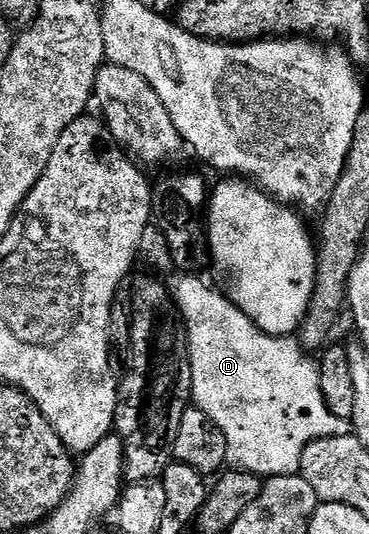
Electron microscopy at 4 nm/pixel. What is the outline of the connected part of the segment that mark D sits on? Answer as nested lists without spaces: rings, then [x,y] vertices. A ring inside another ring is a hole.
[[[180,272],[177,277],[179,278],[175,282],[170,282],[169,292],[175,302],[175,308],[179,310],[179,316],[183,319],[183,328],[187,331],[186,355],[189,366],[189,397],[195,400],[192,401],[194,408],[205,411],[205,415],[209,415],[209,419],[213,419],[213,423],[217,423],[217,427],[221,427],[221,435],[225,435],[225,443],[227,444],[227,459],[234,468],[256,473],[264,479],[268,477],[293,477],[299,473],[301,455],[305,451],[305,447],[309,447],[309,443],[326,437],[352,436],[350,420],[338,418],[326,405],[325,395],[322,394],[321,389],[321,379],[319,378],[319,366],[314,360],[311,362],[307,358],[310,356],[294,336],[274,337],[268,333],[262,333],[253,323],[253,319],[249,319],[249,315],[245,315],[245,311],[238,309],[218,288],[212,287],[210,289],[202,281],[202,276],[192,275],[190,272]]]

